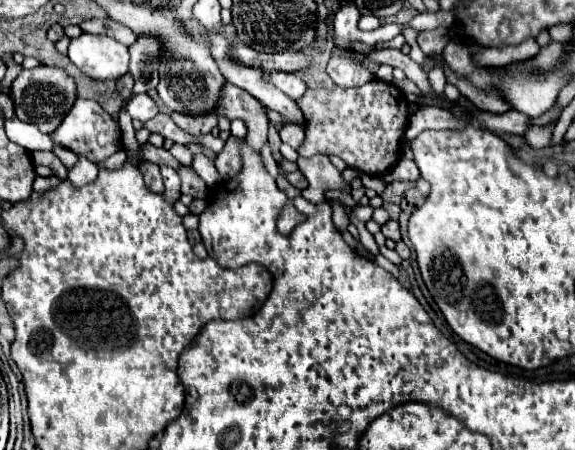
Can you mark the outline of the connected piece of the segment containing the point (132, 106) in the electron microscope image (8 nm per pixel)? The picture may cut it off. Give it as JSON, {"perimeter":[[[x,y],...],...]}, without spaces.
{"perimeter":[[[137,94],[127,102],[127,112],[131,114],[131,118],[139,118],[141,122],[147,122],[159,114],[159,108],[147,94]]]}

